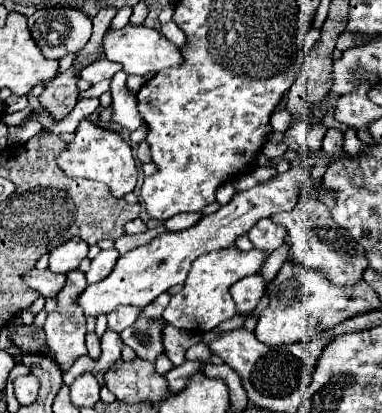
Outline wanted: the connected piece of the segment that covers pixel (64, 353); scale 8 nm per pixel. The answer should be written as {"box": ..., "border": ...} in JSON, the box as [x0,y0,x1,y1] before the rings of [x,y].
{"box":[43,269,87,371],"border":[[[77,269],[69,271],[67,273],[67,287],[63,287],[63,291],[57,295],[57,309],[47,315],[47,321],[43,325],[43,329],[47,333],[47,345],[51,347],[53,357],[59,361],[61,371],[69,369],[77,357],[87,355],[87,347],[85,347],[85,333],[87,333],[85,315],[83,315],[83,309],[79,305],[75,305],[77,297],[85,291],[85,287],[87,287],[85,275],[81,271],[77,271]]]}

